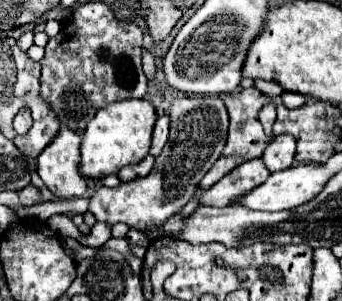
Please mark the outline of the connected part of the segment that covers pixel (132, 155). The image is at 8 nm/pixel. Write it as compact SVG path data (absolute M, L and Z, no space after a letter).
M125 99L115 101L95 113L83 131L81 141L81 163L79 169L89 179L103 179L105 175L119 173L127 165L139 163L151 147L151 133L157 121L155 109L147 99Z

